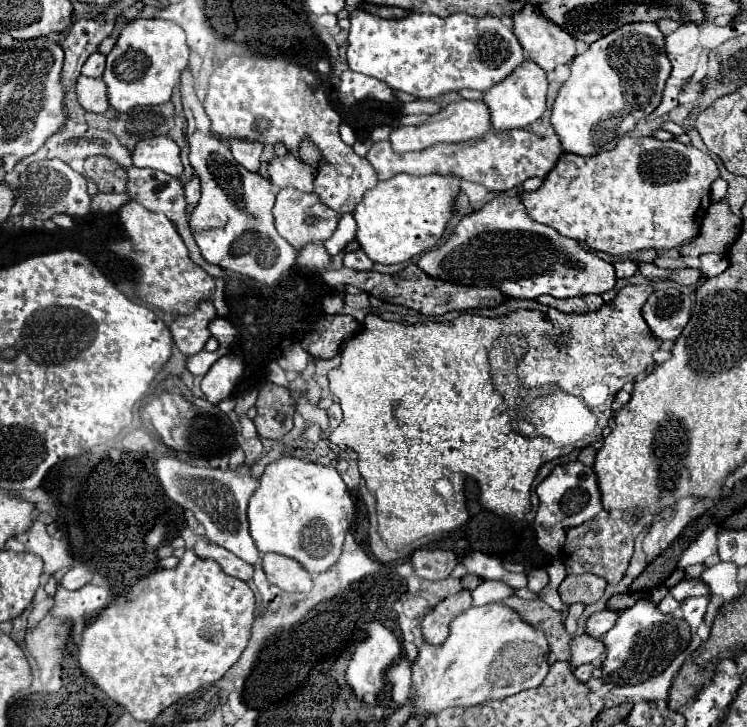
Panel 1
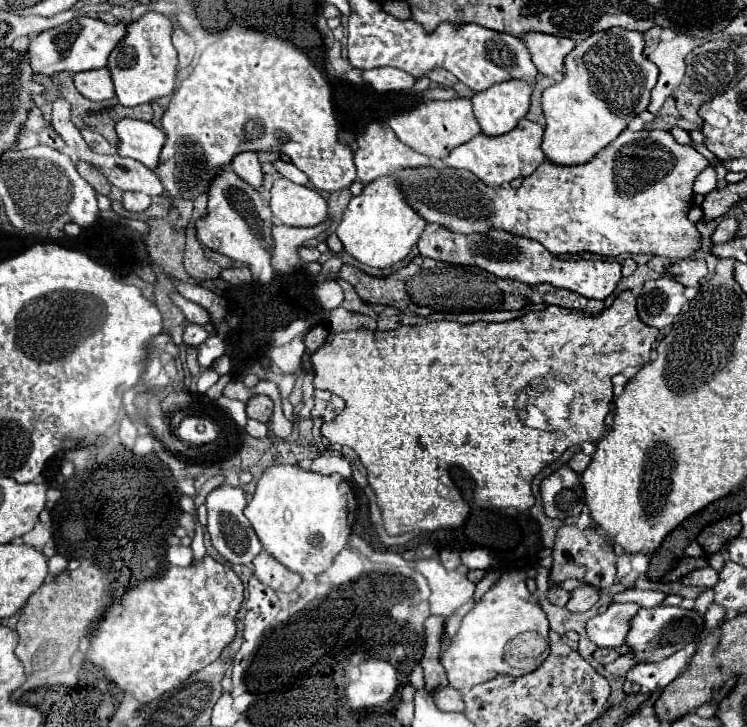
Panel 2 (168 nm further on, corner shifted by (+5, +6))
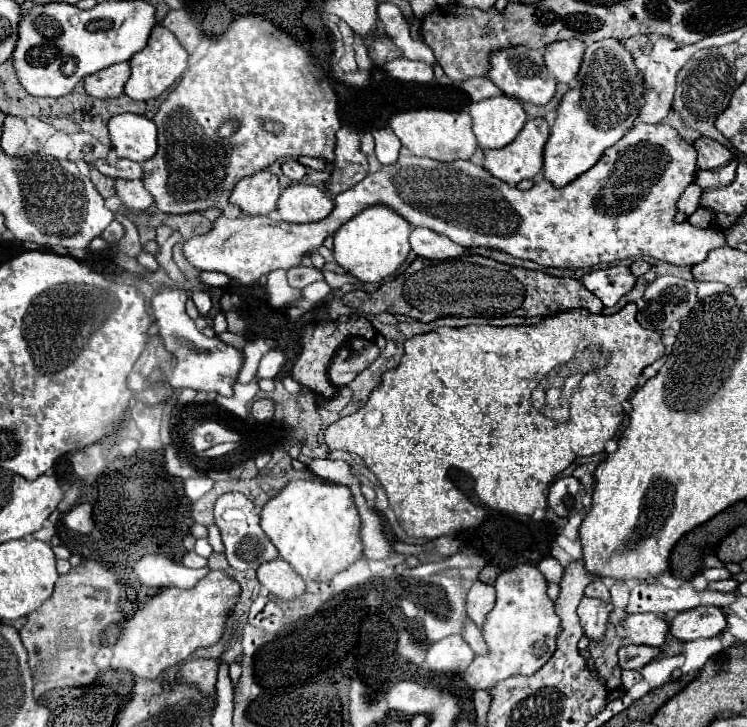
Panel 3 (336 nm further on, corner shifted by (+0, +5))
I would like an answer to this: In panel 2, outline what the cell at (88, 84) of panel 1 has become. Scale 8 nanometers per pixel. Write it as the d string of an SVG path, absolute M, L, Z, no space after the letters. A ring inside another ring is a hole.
M108 69L98 71L82 71L74 75L74 85L80 95L90 101L104 101L114 97L114 87Z

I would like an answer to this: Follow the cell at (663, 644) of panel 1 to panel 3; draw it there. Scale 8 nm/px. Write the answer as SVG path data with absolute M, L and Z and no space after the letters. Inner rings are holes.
M697 606L677 614L673 620L669 620L669 626L671 636L689 642L719 636L727 628L727 618L717 606Z

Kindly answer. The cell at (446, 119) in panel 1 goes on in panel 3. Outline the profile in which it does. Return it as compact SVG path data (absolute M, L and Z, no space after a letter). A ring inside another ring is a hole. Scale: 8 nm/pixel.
M411 110L391 116L389 120L393 132L401 140L401 144L413 156L427 156L439 162L453 162L461 158L471 158L477 150L477 138L471 130L471 116L461 112L447 112L447 110Z

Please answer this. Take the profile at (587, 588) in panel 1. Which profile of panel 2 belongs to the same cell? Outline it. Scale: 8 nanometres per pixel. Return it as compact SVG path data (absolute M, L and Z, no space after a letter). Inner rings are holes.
M584 583L570 593L566 609L570 611L588 611L598 601L598 587Z

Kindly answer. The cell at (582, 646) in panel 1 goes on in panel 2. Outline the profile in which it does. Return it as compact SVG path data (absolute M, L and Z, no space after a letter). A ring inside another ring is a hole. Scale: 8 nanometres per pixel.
M612 603L604 613L586 623L588 639L598 647L622 647L628 623L640 609L638 603Z

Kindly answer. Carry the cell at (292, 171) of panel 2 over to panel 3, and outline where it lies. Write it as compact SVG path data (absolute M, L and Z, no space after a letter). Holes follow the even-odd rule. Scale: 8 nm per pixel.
M287 160L287 162L283 162L281 170L283 170L283 174L285 174L287 178L291 178L291 180L295 180L295 182L299 182L299 180L305 176L305 166L303 166L301 162L297 162L297 160Z

